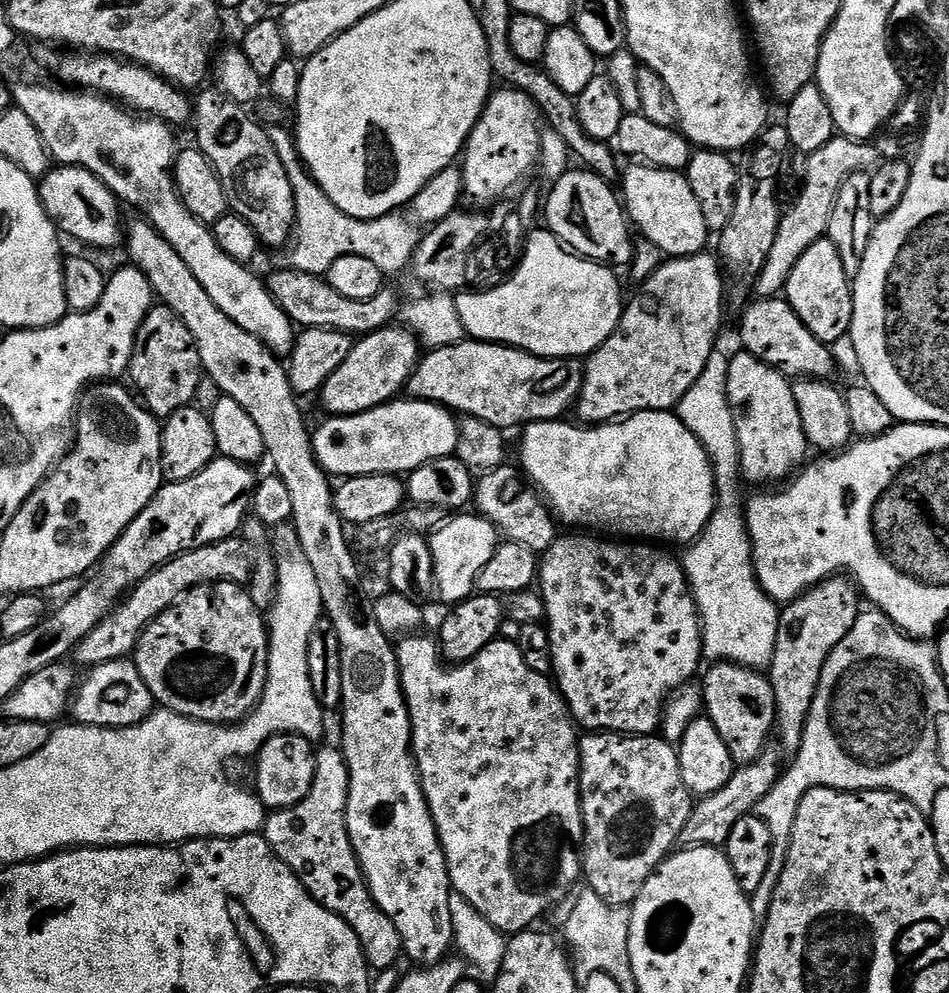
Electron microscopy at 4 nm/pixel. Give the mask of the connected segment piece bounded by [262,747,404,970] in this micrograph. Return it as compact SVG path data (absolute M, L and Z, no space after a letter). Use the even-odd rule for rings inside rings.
M339 747L328 748L324 753L319 753L318 763L316 765L316 777L312 784L312 789L309 794L300 804L296 804L293 808L284 808L280 811L273 811L271 815L265 819L262 835L268 844L272 847L273 852L292 869L293 874L300 879L301 884L314 899L316 899L323 908L329 908L336 916L340 916L354 930L354 934L358 934L358 942L362 946L365 958L368 959L369 965L373 969L393 967L397 962L396 959L401 959L404 947L402 946L402 938L398 938L398 930L394 930L394 922L390 922L390 918L381 910L374 898L372 891L368 889L368 884L364 881L364 871L360 869L360 863L356 857L354 846L350 842L350 834L348 833L348 764L344 760L344 753Z

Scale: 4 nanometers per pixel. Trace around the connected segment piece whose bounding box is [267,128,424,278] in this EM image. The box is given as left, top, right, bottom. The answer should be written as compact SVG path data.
M270 128L267 133L286 167L295 196L296 231L288 248L288 258L284 260L287 267L324 276L338 258L354 255L373 262L385 277L392 278L392 275L400 273L409 264L411 258L413 261L424 233L417 221L412 222L402 212L382 216L377 220L360 220L346 215L330 202L329 196L307 172L291 131Z

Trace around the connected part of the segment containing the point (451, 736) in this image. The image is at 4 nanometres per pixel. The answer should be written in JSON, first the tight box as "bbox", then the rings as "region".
{"bbox":[394,634,584,934],"region":[[[408,634],[403,637],[395,645],[394,651],[396,653],[396,665],[400,671],[400,685],[404,691],[404,700],[408,703],[408,713],[410,714],[410,722],[412,723],[412,754],[416,761],[416,774],[420,778],[420,788],[424,792],[424,797],[428,803],[430,814],[434,818],[434,826],[436,833],[440,839],[440,845],[444,851],[444,857],[448,863],[448,876],[452,879],[453,889],[459,895],[465,896],[466,899],[478,910],[478,914],[482,914],[489,920],[492,925],[496,927],[499,932],[505,934],[515,934],[533,927],[532,924],[539,916],[544,916],[551,910],[555,904],[560,904],[568,896],[568,891],[575,886],[576,883],[581,883],[582,880],[582,845],[584,843],[584,815],[582,814],[582,806],[580,805],[580,741],[578,739],[578,728],[571,716],[568,714],[568,708],[564,705],[564,700],[560,696],[560,692],[556,688],[555,683],[548,676],[538,674],[534,670],[530,670],[530,666],[526,666],[526,662],[522,658],[522,650],[519,643],[512,644],[505,638],[493,639],[473,660],[467,660],[465,664],[459,666],[449,667],[449,672],[444,672],[445,665],[442,663],[440,650],[435,639],[427,640],[420,634]]]}

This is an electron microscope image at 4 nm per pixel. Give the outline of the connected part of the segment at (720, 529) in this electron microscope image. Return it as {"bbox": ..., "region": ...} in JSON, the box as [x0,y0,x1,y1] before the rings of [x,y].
{"bbox":[678,351,781,670],"region":[[[713,351],[712,356],[706,362],[706,370],[690,386],[678,405],[680,421],[702,442],[706,450],[708,460],[712,463],[712,473],[716,479],[716,510],[711,524],[704,530],[704,535],[695,541],[682,556],[688,583],[692,589],[692,596],[696,599],[696,611],[700,613],[700,626],[702,629],[702,648],[720,662],[743,664],[745,668],[757,670],[771,669],[774,658],[774,646],[778,638],[778,626],[780,625],[781,609],[776,601],[771,600],[761,589],[760,582],[756,578],[756,570],[752,563],[752,537],[750,524],[744,520],[744,508],[740,505],[740,484],[742,485],[742,473],[740,470],[740,443],[736,433],[736,423],[732,417],[732,407],[728,401],[726,390],[726,378],[728,377],[729,353]]]}

